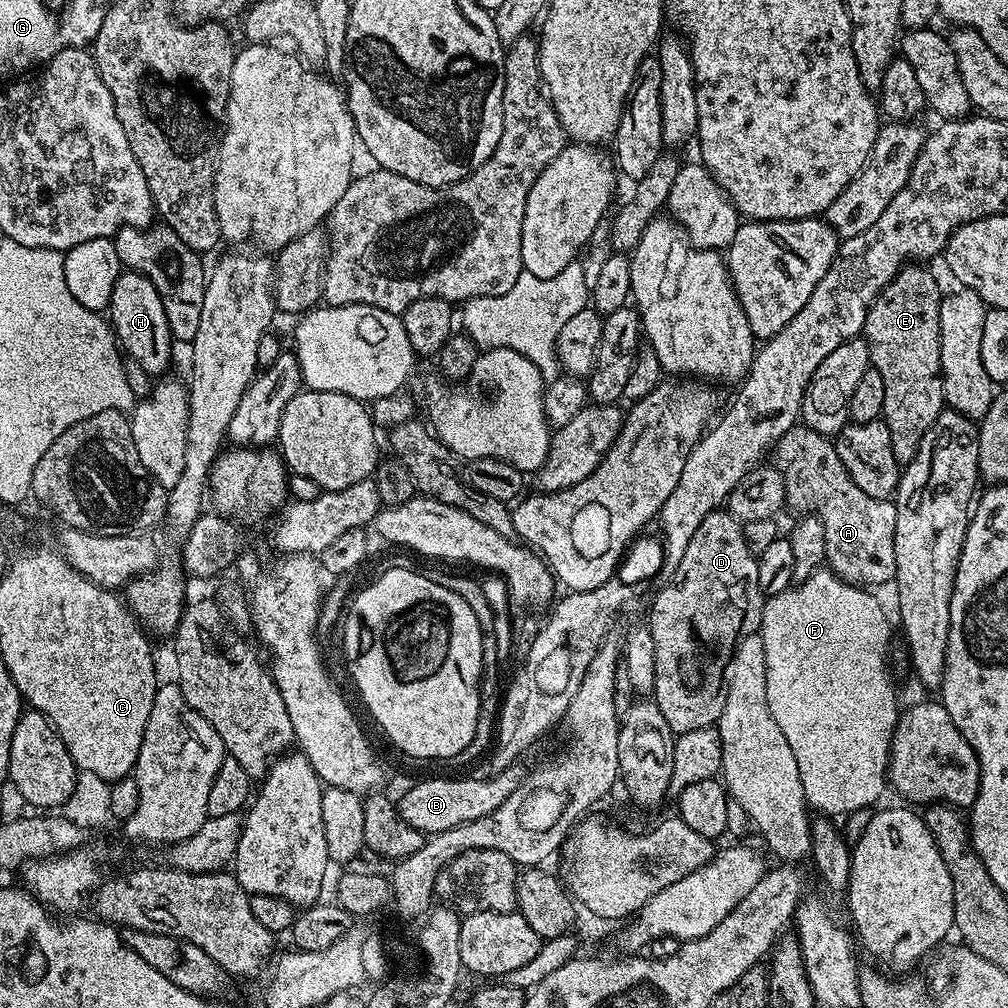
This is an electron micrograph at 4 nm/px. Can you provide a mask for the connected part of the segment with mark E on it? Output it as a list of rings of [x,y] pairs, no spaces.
[[[913,262],[904,265],[900,269],[900,273],[887,285],[878,295],[876,301],[870,306],[868,317],[864,323],[864,331],[862,337],[869,346],[869,358],[871,367],[878,370],[878,374],[882,374],[882,383],[886,386],[886,402],[884,403],[884,415],[882,417],[884,425],[890,430],[890,444],[894,446],[894,458],[902,466],[909,464],[914,458],[914,454],[918,454],[918,446],[922,442],[922,438],[926,434],[926,430],[930,430],[930,426],[934,426],[934,422],[938,418],[940,412],[945,411],[946,401],[944,399],[944,382],[940,379],[940,331],[938,330],[938,314],[940,313],[940,302],[942,299],[942,291],[940,292],[940,284],[936,281],[934,273],[920,262]]]

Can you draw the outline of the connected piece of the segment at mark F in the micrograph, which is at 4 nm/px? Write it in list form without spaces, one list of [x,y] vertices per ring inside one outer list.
[[[821,570],[821,571],[818,571],[818,572],[815,572],[815,574],[813,574],[813,576],[811,576],[811,577],[810,577],[810,578],[806,578],[806,579],[805,579],[805,580],[802,580],[802,581],[799,581],[799,583],[797,583],[797,584],[796,584],[796,585],[795,585],[795,586],[793,586],[793,587],[790,587],[790,588],[788,588],[788,589],[786,589],[786,590],[785,590],[785,591],[784,591],[784,592],[780,592],[780,593],[779,593],[779,594],[777,594],[777,596],[769,596],[769,597],[767,597],[767,599],[765,599],[765,602],[764,602],[764,621],[763,621],[763,622],[761,622],[761,624],[760,624],[760,631],[759,631],[759,633],[758,633],[758,634],[759,634],[759,635],[760,635],[760,636],[761,636],[761,637],[762,637],[762,638],[763,638],[763,640],[764,640],[764,649],[765,649],[765,650],[766,650],[766,702],[767,702],[767,703],[768,703],[768,709],[769,709],[769,710],[770,710],[770,714],[771,714],[771,715],[772,715],[772,717],[773,717],[773,718],[774,718],[774,722],[778,722],[778,730],[782,730],[782,734],[783,734],[783,735],[784,735],[784,737],[786,737],[786,742],[790,742],[790,751],[792,751],[792,753],[794,753],[794,762],[798,762],[798,774],[802,774],[802,790],[803,790],[803,791],[804,791],[804,796],[805,796],[805,797],[806,797],[806,798],[807,798],[807,799],[808,799],[808,802],[809,802],[809,805],[811,805],[811,807],[812,807],[812,808],[813,808],[813,809],[815,809],[815,811],[816,811],[816,812],[817,812],[817,813],[820,813],[820,814],[823,814],[823,815],[825,815],[825,816],[827,816],[827,817],[829,817],[829,818],[837,818],[837,817],[836,817],[836,816],[840,816],[840,818],[844,818],[844,817],[847,817],[847,816],[848,816],[848,814],[849,814],[849,813],[851,813],[851,812],[854,812],[854,811],[858,811],[858,810],[860,810],[860,809],[862,809],[862,808],[872,808],[872,807],[873,807],[873,805],[875,805],[875,803],[874,803],[874,802],[875,802],[875,800],[876,800],[876,799],[878,799],[878,798],[879,798],[879,796],[880,796],[880,795],[882,795],[882,794],[883,794],[883,792],[884,792],[884,784],[885,784],[885,788],[886,788],[886,781],[887,781],[887,780],[888,780],[888,779],[889,779],[889,776],[890,776],[890,763],[889,763],[889,764],[888,764],[888,751],[890,751],[890,750],[891,750],[891,748],[892,748],[892,730],[893,730],[893,729],[894,729],[894,728],[895,728],[895,726],[896,726],[896,692],[895,692],[895,690],[894,690],[894,689],[892,689],[892,680],[891,680],[891,678],[890,678],[890,677],[888,677],[888,639],[890,639],[890,638],[891,638],[891,636],[892,636],[892,628],[891,628],[891,626],[890,626],[890,625],[888,625],[888,616],[887,616],[887,614],[886,614],[886,613],[884,613],[884,608],[883,608],[883,606],[882,606],[882,605],[880,605],[880,600],[879,600],[879,598],[878,598],[878,597],[876,597],[876,596],[871,596],[871,594],[870,594],[870,593],[868,593],[868,592],[871,592],[871,591],[868,591],[868,590],[865,590],[865,589],[864,589],[864,588],[863,588],[863,587],[860,587],[860,586],[857,586],[857,585],[855,585],[855,584],[847,584],[847,583],[846,583],[846,581],[845,581],[845,580],[842,580],[842,579],[840,579],[840,577],[839,577],[839,576],[836,576],[836,575],[835,575],[835,574],[833,574],[833,573],[832,573],[832,572],[831,572],[831,571],[830,571],[830,570]]]

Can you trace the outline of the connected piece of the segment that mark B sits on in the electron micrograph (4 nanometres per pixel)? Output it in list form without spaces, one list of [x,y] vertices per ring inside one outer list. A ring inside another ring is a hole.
[[[510,767],[505,772],[485,775],[485,780],[451,780],[448,776],[436,776],[433,780],[416,780],[398,799],[400,816],[406,822],[410,822],[414,830],[425,834],[435,834],[442,830],[450,830],[450,826],[462,826],[462,822],[486,818],[486,814],[502,806],[502,802],[506,802],[506,798],[510,798],[510,794],[514,794],[514,790],[520,785],[522,776],[516,771],[515,767]]]

